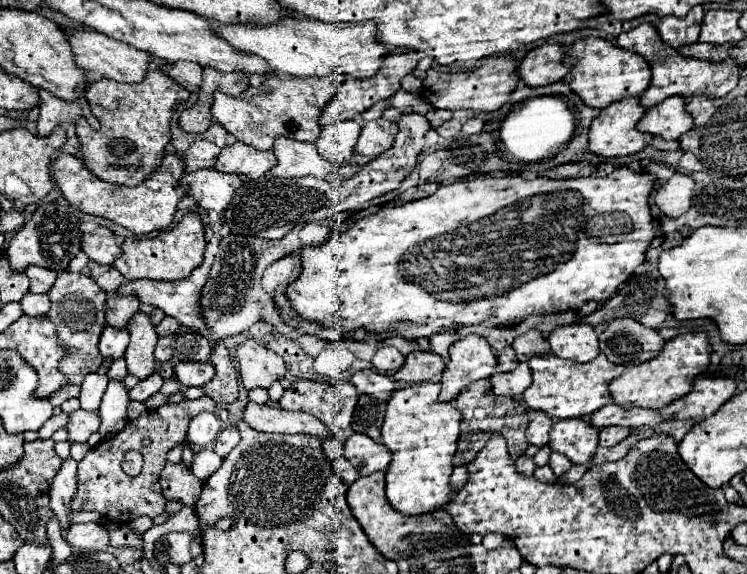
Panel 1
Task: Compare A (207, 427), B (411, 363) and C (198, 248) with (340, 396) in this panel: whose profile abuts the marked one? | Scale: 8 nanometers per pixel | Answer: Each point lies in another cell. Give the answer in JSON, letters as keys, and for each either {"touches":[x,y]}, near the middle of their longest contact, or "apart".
{"A":"apart","B":"apart","C":"apart"}

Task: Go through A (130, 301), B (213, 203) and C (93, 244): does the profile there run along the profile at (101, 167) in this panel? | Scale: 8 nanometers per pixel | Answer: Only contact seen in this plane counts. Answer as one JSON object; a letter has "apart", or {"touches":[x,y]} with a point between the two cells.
{"A":"apart","B":"apart","C":"apart"}

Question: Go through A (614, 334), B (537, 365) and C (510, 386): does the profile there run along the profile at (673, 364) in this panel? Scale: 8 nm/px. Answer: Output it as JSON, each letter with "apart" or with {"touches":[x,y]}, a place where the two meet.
{"A":{"touches":[649,358]},"B":{"touches":[612,381]},"C":"apart"}

